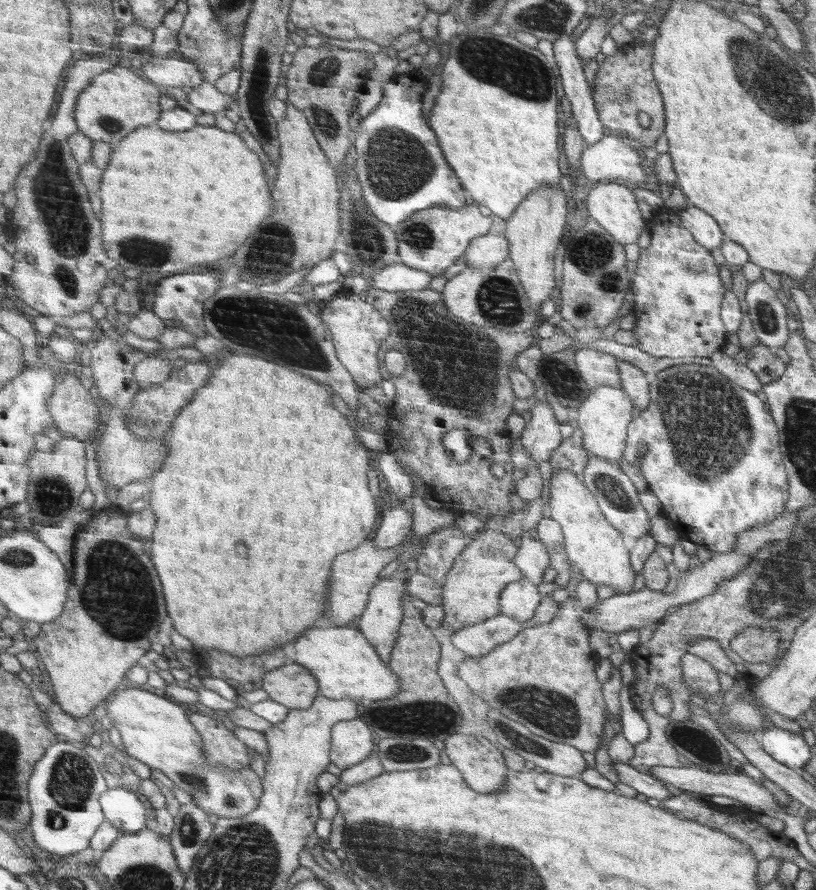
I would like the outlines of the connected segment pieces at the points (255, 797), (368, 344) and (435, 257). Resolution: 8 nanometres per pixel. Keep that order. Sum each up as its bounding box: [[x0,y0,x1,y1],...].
[[106,685,264,818],[320,292,390,389],[394,204,492,277]]

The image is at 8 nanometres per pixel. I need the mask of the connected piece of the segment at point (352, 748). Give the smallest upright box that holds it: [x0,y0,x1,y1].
[330,715,374,771]

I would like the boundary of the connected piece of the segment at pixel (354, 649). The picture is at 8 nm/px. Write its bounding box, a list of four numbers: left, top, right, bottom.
[294,625,400,704]

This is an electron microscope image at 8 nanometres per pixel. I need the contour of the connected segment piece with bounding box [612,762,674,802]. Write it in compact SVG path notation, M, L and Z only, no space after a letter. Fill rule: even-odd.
M613 762L614 770L619 775L619 781L622 784L628 784L635 788L640 794L644 794L649 798L657 799L658 801L672 798L674 792L670 791L662 781L655 779L652 775L640 772L632 768L628 763Z

